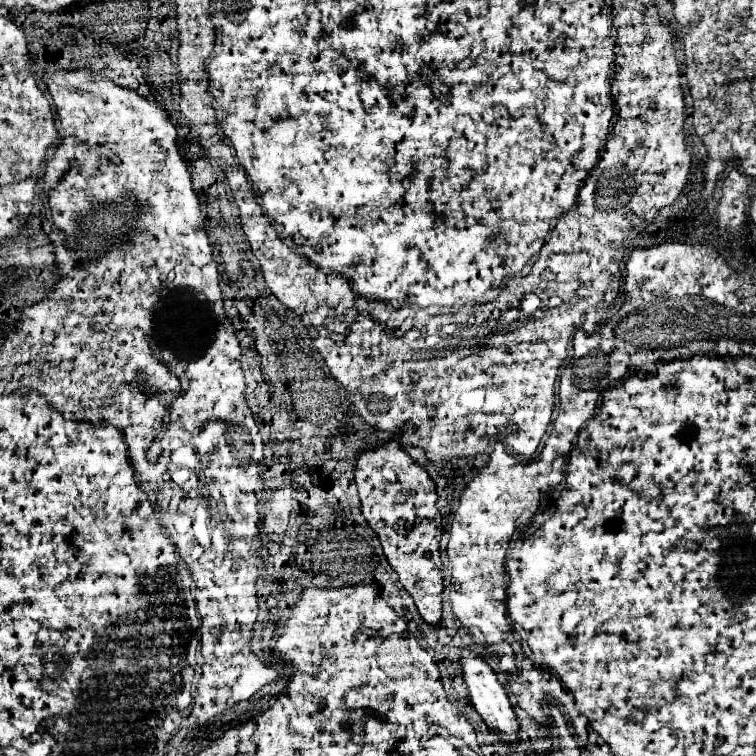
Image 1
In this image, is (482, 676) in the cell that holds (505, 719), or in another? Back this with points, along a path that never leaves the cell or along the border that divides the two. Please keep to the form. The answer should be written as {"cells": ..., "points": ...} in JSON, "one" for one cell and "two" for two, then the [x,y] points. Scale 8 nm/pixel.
{"cells":"one","points":[[501,717]]}

